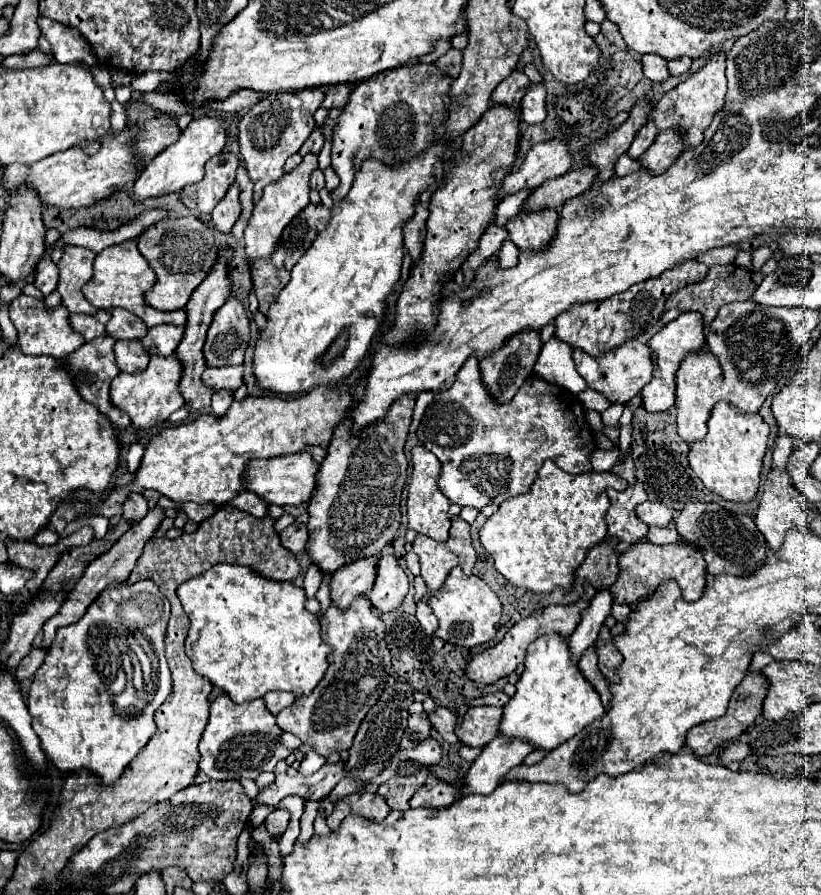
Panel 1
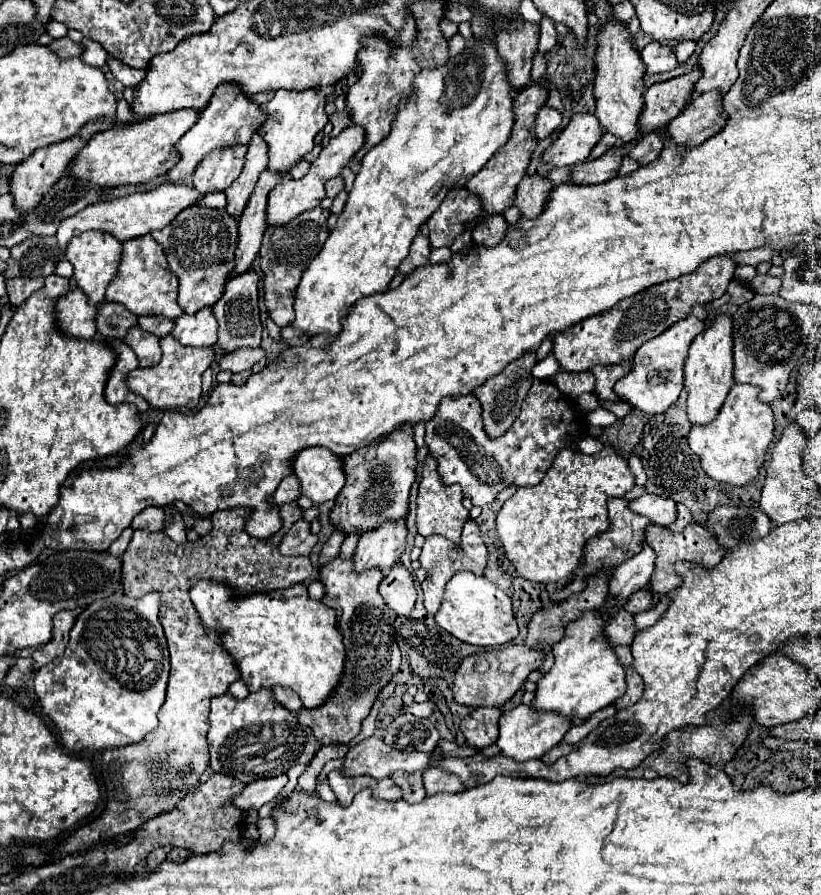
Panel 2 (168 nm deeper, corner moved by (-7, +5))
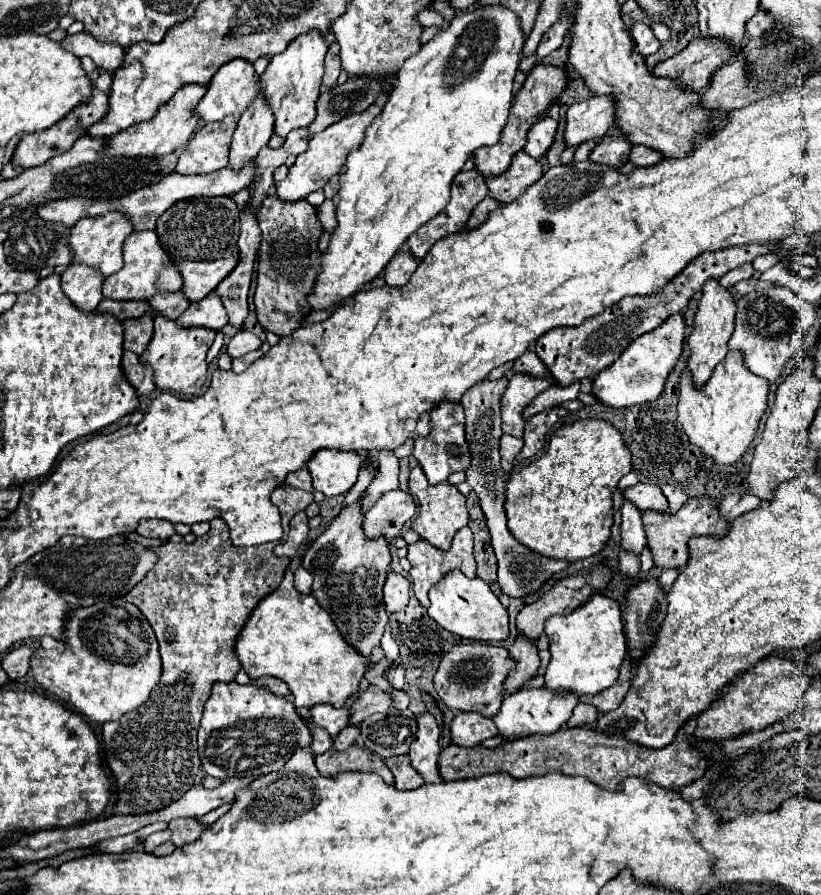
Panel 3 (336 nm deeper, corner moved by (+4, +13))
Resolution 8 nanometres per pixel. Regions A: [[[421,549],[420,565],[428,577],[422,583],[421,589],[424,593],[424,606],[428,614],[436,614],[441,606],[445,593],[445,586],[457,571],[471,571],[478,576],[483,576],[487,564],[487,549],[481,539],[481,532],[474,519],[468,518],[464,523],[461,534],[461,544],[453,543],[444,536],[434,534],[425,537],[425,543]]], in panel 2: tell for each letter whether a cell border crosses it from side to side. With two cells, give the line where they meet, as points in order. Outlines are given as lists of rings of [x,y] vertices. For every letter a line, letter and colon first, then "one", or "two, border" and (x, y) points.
A: one

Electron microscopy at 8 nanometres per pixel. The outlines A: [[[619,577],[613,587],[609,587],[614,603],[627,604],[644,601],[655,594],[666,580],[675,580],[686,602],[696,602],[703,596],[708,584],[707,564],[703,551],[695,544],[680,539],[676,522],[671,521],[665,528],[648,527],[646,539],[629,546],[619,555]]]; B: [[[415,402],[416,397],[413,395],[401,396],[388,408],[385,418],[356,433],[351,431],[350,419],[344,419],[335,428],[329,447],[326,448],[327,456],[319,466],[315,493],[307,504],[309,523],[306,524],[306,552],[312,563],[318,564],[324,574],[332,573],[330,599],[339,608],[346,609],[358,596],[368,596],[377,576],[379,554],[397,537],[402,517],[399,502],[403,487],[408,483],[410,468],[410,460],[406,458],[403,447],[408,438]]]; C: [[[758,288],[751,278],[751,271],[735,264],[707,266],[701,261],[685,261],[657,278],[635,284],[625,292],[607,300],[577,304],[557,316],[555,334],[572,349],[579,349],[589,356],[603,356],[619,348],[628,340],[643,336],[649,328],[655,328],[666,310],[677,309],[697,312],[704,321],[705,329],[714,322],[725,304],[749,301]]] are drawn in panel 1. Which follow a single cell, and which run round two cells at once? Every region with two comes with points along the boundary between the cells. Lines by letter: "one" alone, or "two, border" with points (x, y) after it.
A: two, border (646, 540), (656, 544), (667, 544), (680, 540)
B: two, border (378, 554), (354, 559), (332, 573)
C: two, border (710, 267), (700, 281), (689, 283), (677, 290), (666, 301), (664, 306), (666, 309)

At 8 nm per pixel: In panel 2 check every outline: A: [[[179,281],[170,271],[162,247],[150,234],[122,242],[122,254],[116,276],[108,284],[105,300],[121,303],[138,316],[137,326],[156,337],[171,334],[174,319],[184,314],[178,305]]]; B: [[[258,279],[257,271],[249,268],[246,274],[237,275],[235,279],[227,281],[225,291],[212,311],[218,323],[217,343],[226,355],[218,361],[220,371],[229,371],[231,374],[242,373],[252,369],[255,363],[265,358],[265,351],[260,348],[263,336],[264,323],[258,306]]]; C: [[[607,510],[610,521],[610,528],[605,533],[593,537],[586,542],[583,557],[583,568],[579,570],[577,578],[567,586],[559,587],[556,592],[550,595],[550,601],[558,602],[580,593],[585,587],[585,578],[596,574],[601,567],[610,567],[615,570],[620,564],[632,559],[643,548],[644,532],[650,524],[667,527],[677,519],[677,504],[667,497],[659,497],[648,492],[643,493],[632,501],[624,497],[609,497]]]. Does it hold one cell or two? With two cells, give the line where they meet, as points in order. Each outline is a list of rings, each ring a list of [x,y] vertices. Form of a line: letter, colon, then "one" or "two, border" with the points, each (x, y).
A: two, border (138, 316), (154, 314), (173, 320)
B: two, border (259, 347), (241, 347), (226, 353)
C: two, border (630, 501), (628, 507), (634, 512), (643, 515), (651, 523)

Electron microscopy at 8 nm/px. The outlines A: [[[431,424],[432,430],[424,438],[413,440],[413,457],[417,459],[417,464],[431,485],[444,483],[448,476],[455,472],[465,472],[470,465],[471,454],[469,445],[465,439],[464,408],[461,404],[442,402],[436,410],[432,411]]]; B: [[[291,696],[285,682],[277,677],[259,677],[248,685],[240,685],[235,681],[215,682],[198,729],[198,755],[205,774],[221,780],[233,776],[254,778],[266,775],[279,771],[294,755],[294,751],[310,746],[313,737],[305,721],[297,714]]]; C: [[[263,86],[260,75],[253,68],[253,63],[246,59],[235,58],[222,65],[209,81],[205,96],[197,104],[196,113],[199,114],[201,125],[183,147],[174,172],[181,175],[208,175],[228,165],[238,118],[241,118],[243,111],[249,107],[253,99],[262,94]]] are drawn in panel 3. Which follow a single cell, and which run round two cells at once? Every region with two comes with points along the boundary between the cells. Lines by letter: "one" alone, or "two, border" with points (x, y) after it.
A: one
B: two, border (251, 682), (257, 686), (265, 687), (277, 695), (290, 697)
C: two, border (237, 118), (233, 114), (228, 114), (216, 121), (201, 123)

